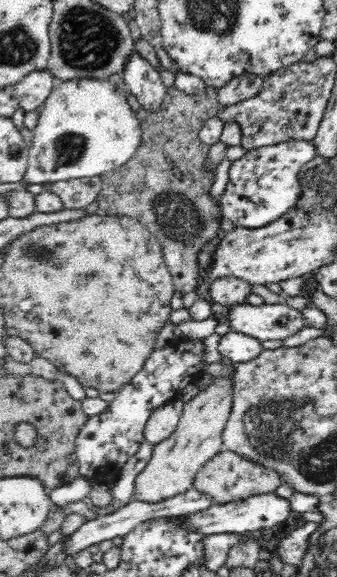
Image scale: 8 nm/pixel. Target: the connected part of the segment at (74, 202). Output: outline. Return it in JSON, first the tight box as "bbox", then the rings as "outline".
{"bbox":[45,176,102,209],"outline":[[[100,176],[94,178],[71,179],[67,182],[47,183],[45,189],[55,193],[66,209],[84,209],[95,201],[102,187]]]}

